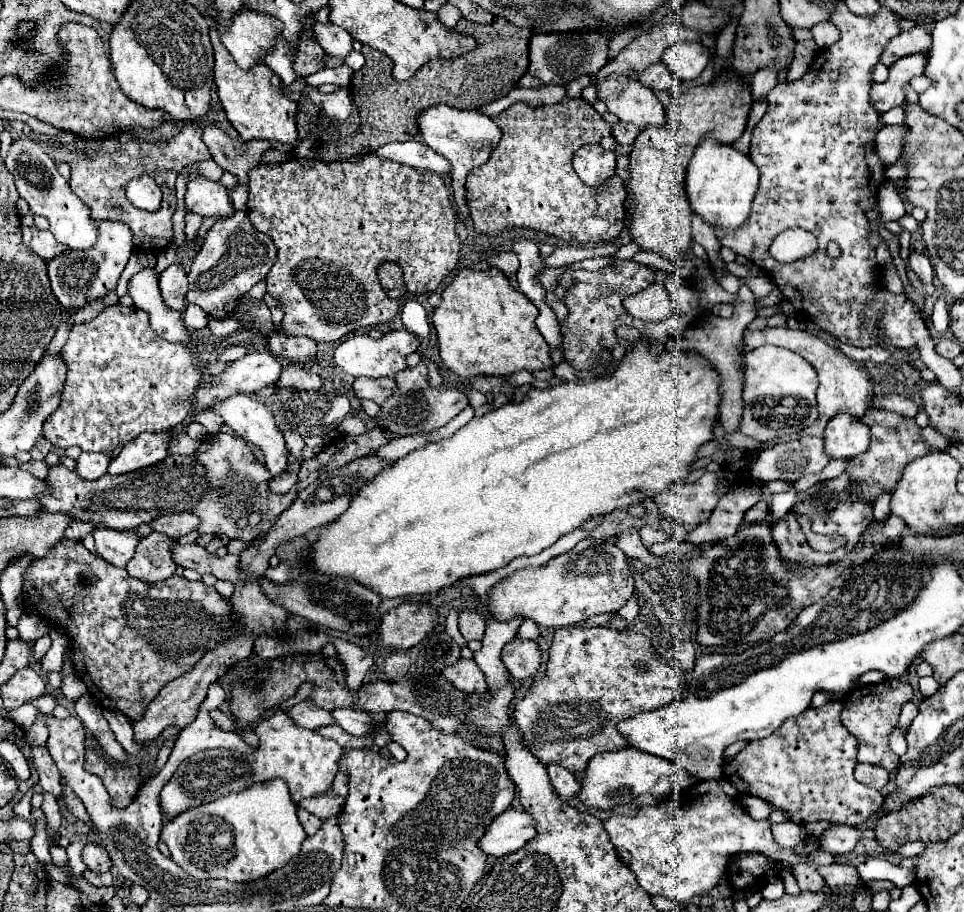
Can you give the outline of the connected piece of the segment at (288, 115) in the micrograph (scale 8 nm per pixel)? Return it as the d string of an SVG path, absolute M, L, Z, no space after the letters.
M212 24L210 28L210 38L214 46L214 56L216 56L214 82L218 86L218 96L226 110L226 116L236 128L236 132L244 134L246 138L282 138L282 144L292 144L298 136L298 130L296 130L298 102L280 92L282 80L266 64L258 64L250 72L240 70L232 54L220 42L216 24Z

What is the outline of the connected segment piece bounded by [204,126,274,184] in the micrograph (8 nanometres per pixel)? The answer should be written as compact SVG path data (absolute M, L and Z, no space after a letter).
M216 126L204 128L204 144L212 154L212 160L222 170L232 172L238 178L238 184L246 184L248 172L260 164L262 156L270 148L274 148L274 144L268 140L248 140L248 142L234 140Z

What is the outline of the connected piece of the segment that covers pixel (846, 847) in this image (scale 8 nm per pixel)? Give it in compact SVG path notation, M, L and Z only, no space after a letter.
M832 824L832 828L820 836L820 846L824 852L830 854L846 854L854 850L854 846L864 835L862 832L864 831L861 829L844 826L844 824L842 826Z

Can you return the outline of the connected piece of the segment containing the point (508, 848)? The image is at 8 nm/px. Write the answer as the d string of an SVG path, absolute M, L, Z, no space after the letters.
M508 808L490 822L484 836L478 840L478 848L492 858L500 858L516 852L534 836L536 826L532 824L532 816L526 816L522 810Z

